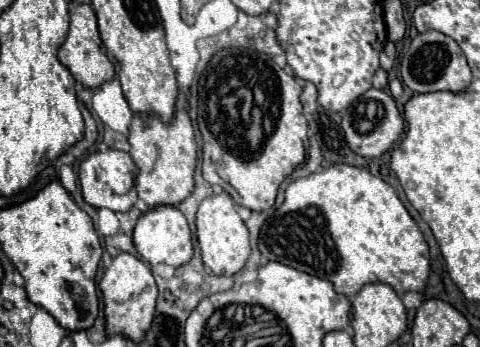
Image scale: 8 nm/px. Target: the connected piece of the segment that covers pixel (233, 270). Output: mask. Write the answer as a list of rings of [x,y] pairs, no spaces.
[[[227,192],[213,194],[213,196],[205,198],[199,204],[195,224],[197,224],[197,240],[201,246],[203,264],[213,274],[223,274],[223,276],[237,274],[245,266],[249,252],[251,252],[251,246],[249,246],[249,230],[247,230],[245,222],[241,220],[241,216],[237,214],[233,198]]]

